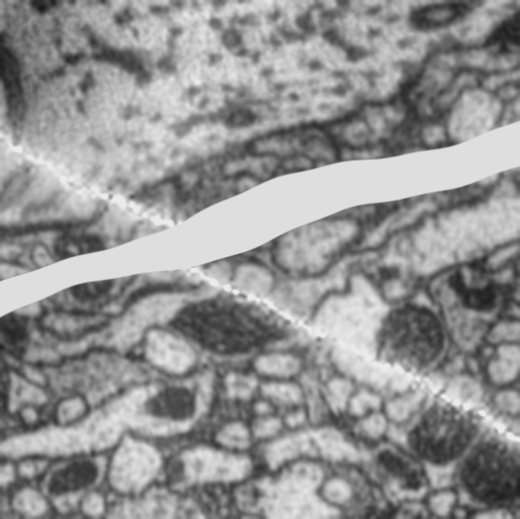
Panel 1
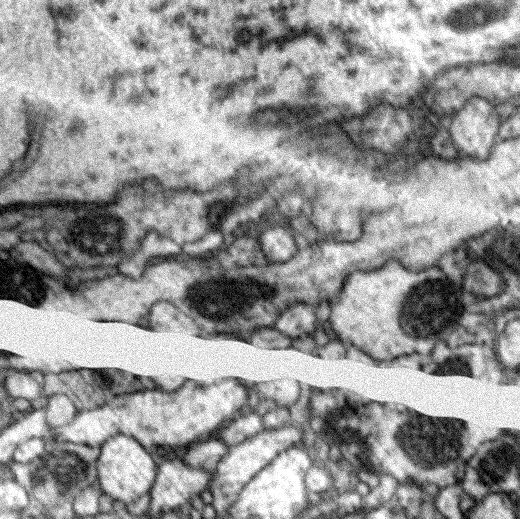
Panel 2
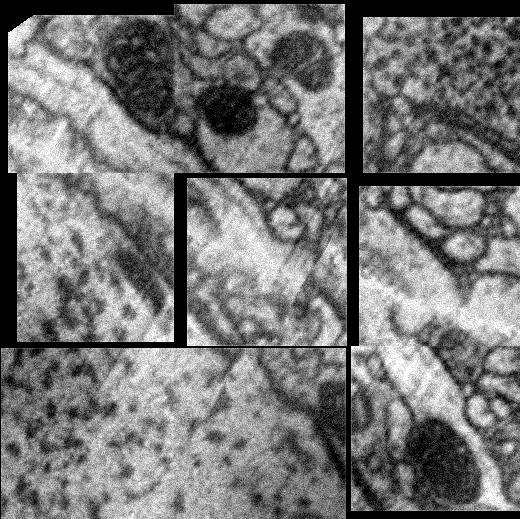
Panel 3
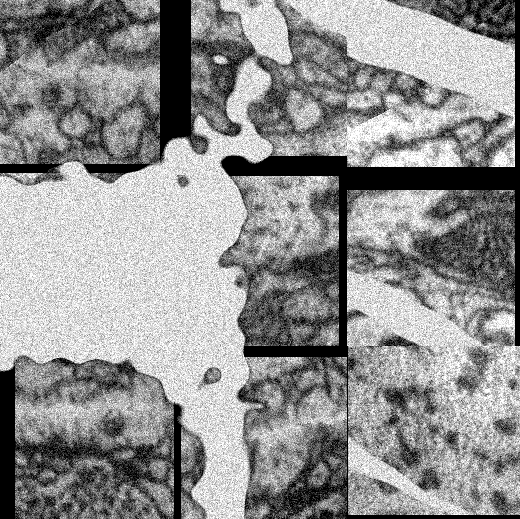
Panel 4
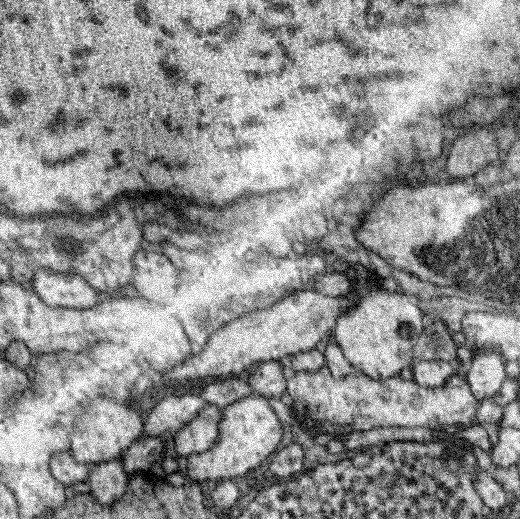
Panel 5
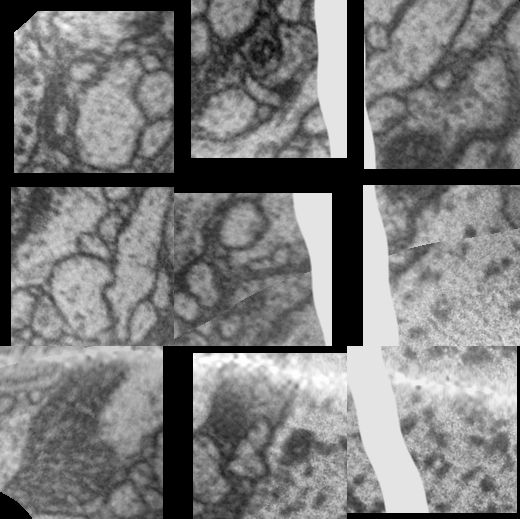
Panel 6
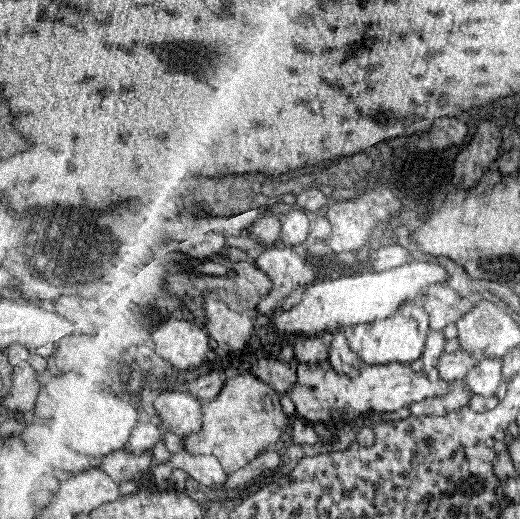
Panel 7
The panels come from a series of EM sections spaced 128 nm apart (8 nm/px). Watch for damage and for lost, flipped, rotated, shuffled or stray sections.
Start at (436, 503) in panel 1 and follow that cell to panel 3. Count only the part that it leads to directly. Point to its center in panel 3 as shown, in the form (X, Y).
(369, 22)

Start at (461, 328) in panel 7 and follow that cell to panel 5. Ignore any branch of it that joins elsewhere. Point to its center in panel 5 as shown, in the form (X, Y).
(484, 332)

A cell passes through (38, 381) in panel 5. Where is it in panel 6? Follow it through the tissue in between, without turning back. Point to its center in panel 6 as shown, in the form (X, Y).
(296, 44)

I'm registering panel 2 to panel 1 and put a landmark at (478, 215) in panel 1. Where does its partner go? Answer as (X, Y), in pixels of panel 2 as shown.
(474, 186)

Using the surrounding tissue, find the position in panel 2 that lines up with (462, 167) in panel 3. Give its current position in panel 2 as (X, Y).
(263, 493)

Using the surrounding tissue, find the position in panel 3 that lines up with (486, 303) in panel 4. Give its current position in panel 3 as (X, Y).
(190, 58)

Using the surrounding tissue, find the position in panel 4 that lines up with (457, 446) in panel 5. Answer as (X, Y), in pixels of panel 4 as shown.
(139, 458)

